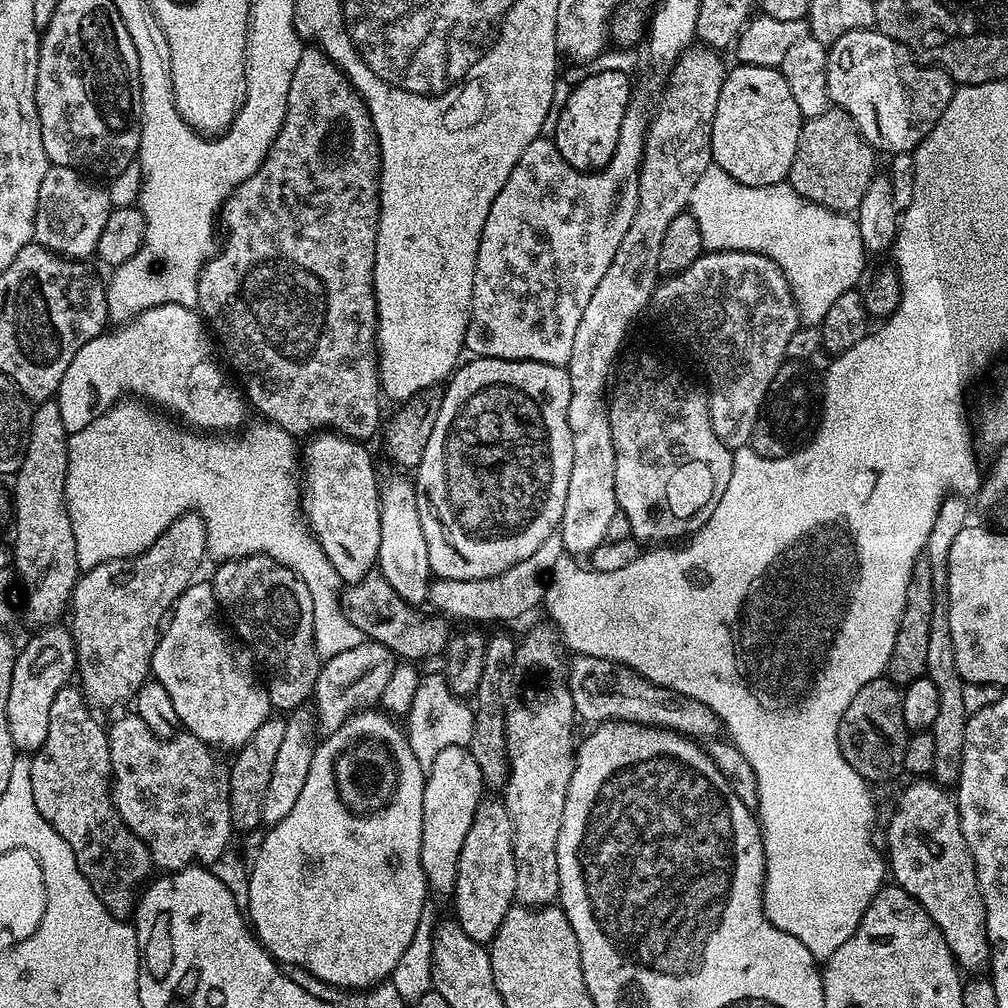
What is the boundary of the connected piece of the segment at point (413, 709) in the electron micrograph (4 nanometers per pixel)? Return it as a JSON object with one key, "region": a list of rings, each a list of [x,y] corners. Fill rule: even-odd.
{"region":[[[439,671],[432,672],[420,680],[420,685],[412,692],[412,705],[408,708],[408,724],[406,723],[406,735],[410,742],[410,750],[414,750],[414,758],[418,758],[418,766],[426,770],[434,766],[434,758],[446,746],[469,747],[472,742],[472,721],[474,712],[468,708],[461,697],[456,696],[446,682],[446,678]]]}

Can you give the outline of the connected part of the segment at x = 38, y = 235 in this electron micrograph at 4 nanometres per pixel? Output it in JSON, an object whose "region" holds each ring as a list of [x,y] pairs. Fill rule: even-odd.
{"region":[[[51,164],[38,190],[35,241],[68,259],[84,260],[95,253],[98,238],[112,209],[107,189],[87,180],[77,168]]]}

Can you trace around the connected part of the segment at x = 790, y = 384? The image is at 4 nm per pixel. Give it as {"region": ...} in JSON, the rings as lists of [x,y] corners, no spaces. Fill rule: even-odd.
{"region":[[[785,362],[777,368],[774,378],[764,395],[757,422],[768,426],[770,436],[780,442],[782,455],[790,456],[800,451],[820,427],[822,415],[822,388],[818,376],[804,362]]]}

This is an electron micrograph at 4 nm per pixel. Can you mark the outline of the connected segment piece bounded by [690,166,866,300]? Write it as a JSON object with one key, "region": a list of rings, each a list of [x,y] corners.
{"region":[[[710,166],[702,174],[702,178],[698,178],[698,182],[694,182],[694,194],[692,195],[690,210],[694,214],[694,218],[698,218],[698,230],[702,230],[702,242],[708,252],[750,251],[768,256],[784,271],[784,277],[788,279],[788,289],[792,291],[793,300],[797,296],[828,296],[828,300],[832,300],[832,296],[853,291],[854,285],[866,271],[866,265],[864,265],[864,259],[866,259],[864,243],[862,242],[862,234],[858,230],[855,219],[853,219],[851,215],[843,212],[831,212],[830,209],[824,208],[820,204],[809,204],[805,202],[805,200],[795,192],[792,185],[787,182],[771,184],[770,186],[758,186],[755,188],[754,186],[746,186],[742,182],[730,178],[730,174],[726,174],[726,170]]]}

